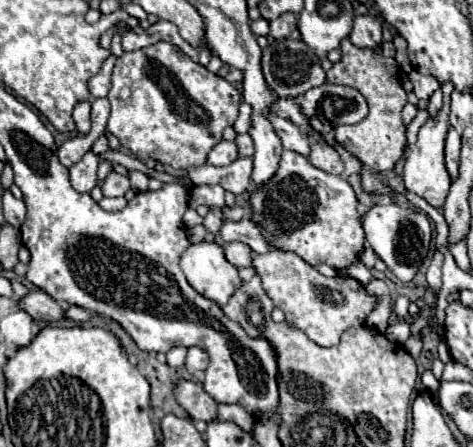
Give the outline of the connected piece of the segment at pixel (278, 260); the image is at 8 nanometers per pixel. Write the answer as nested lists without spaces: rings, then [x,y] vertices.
[[[270,250],[266,254],[252,254],[252,266],[274,306],[286,314],[292,326],[302,330],[318,346],[336,346],[342,332],[352,326],[362,326],[376,304],[376,298],[368,296],[364,286],[354,278],[326,278],[290,252]]]

